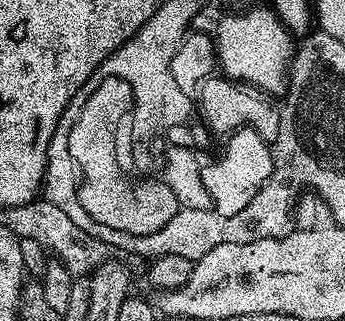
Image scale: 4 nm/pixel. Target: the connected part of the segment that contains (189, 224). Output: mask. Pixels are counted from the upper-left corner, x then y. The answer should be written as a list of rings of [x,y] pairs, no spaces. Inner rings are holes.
[[[265,194],[255,200],[247,212],[239,214],[237,218],[225,220],[222,218],[214,218],[205,212],[199,212],[199,207],[187,208],[181,206],[176,216],[171,216],[169,220],[165,220],[160,228],[155,228],[155,232],[147,232],[146,234],[128,234],[122,236],[121,232],[114,232],[113,228],[101,228],[95,226],[91,222],[83,227],[83,232],[95,234],[107,244],[111,244],[118,251],[130,250],[133,254],[149,254],[148,256],[156,256],[159,254],[178,254],[179,256],[187,256],[191,259],[202,258],[207,256],[207,252],[211,252],[211,248],[215,248],[219,244],[243,244],[251,240],[263,240],[264,238],[281,238],[285,234],[290,233],[294,229],[295,220],[285,220],[283,222],[283,214],[279,214],[279,218],[265,218],[265,212],[257,212],[257,210],[265,210]]]

